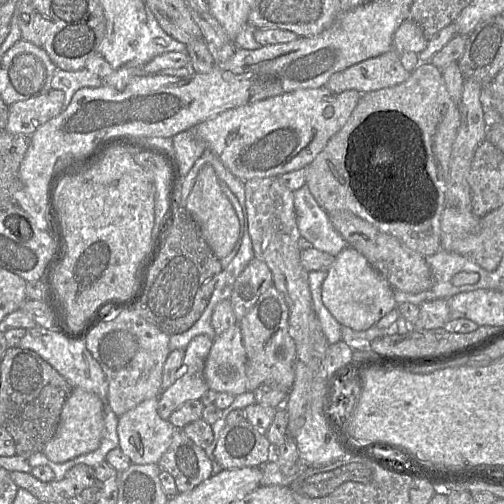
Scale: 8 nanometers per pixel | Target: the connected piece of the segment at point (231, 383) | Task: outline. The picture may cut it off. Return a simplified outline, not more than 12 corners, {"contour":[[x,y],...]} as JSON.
{"contour":[[239,323],[216,336],[205,361],[209,389],[247,391]]}

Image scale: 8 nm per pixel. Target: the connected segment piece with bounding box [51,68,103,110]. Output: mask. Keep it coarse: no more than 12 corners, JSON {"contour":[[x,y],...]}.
{"contour":[[83,68],[56,70],[51,88],[65,93],[63,110],[75,92],[103,85],[99,76]]}

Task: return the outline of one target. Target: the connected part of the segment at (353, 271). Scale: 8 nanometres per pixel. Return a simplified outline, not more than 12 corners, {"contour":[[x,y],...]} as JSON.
{"contour":[[347,246],[327,269],[323,304],[362,331],[397,308],[387,279]]}

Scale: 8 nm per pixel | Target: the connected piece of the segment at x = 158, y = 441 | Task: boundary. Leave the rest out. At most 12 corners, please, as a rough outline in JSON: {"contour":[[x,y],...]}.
{"contour":[[159,397],[118,417],[119,448],[138,465],[158,464],[176,429]]}

